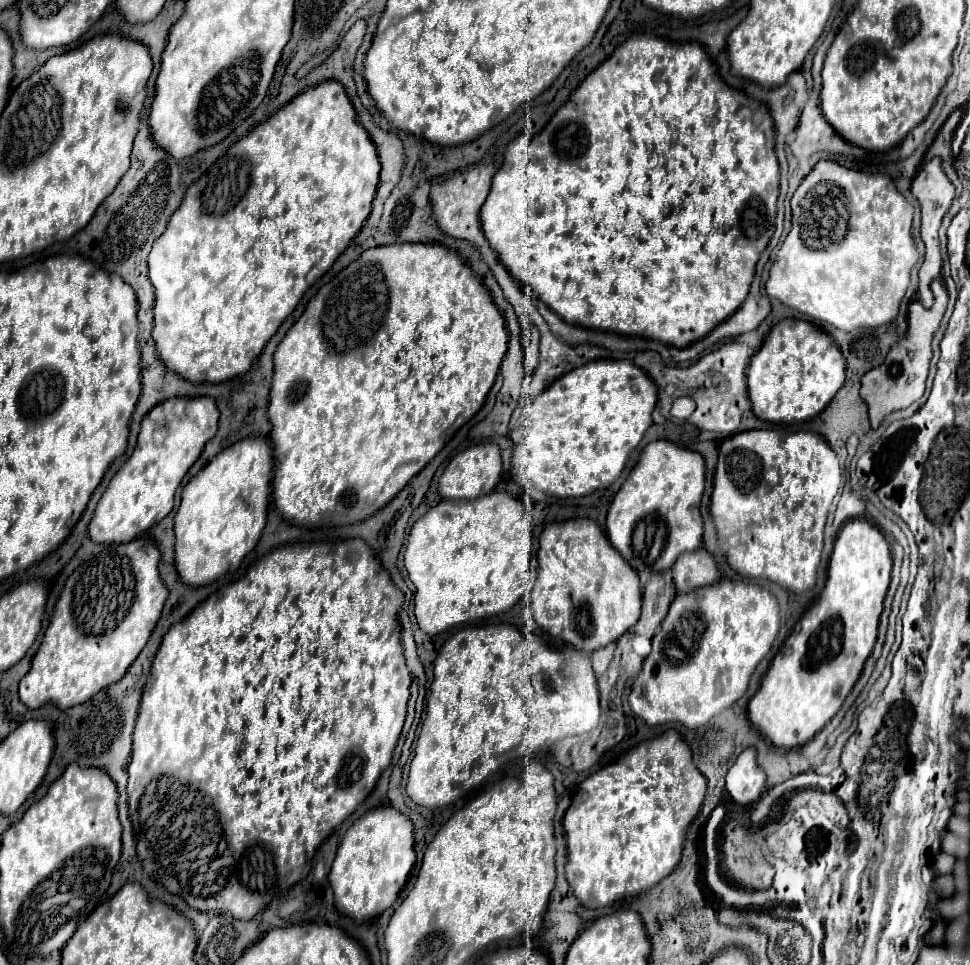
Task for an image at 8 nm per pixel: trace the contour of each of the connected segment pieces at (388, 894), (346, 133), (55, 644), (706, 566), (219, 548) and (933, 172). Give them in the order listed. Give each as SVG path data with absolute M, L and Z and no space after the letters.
M390 805L370 809L358 821L354 821L338 845L338 853L328 875L336 897L336 907L354 921L378 917L396 901L414 863L412 821Z
M324 81L324 83L318 83L316 87L308 87L306 91L296 95L290 103L276 109L262 123L252 127L246 137L236 141L188 189L180 209L176 209L176 213L170 217L166 231L162 233L162 237L154 241L154 247L148 255L150 281L156 289L156 305L154 305L156 323L154 323L152 337L164 365L192 383L222 383L226 379L232 379L234 375L246 373L252 367L254 359L260 357L264 345L282 325L282 321L296 309L304 291L326 273L324 265L332 265L338 259L338 255L348 247L348 243L356 237L356 233L368 219L372 211L376 185L378 185L378 173L380 173L380 161L376 157L376 145L368 137L368 131L364 131L362 125L358 123L356 111L348 95L344 93L344 87L338 81Z
M138 537L130 543L108 545L74 569L66 579L32 667L20 681L20 701L28 709L38 709L44 703L70 709L122 679L146 645L168 597L158 563L156 543L150 537Z
M706 549L682 553L672 567L678 593L688 593L700 585L710 585L720 577L714 557Z
M246 437L218 453L194 479L186 483L186 487L182 489L182 503L174 517L174 561L178 575L186 585L200 587L216 581L230 567L238 567L240 561L256 547L266 525L266 507L272 491L272 473L274 463L270 441L266 437Z
M934 157L928 163L922 165L922 169L918 171L916 179L912 181L912 193L920 203L922 209L922 241L926 245L926 259L920 267L920 285L918 285L918 301L924 303L926 307L930 307L934 303L934 295L930 291L930 281L934 277L940 275L942 269L942 257L940 257L940 237L938 237L938 229L942 223L942 217L946 215L946 211L950 209L952 201L954 201L954 185L950 183L948 175L942 169L942 159Z

